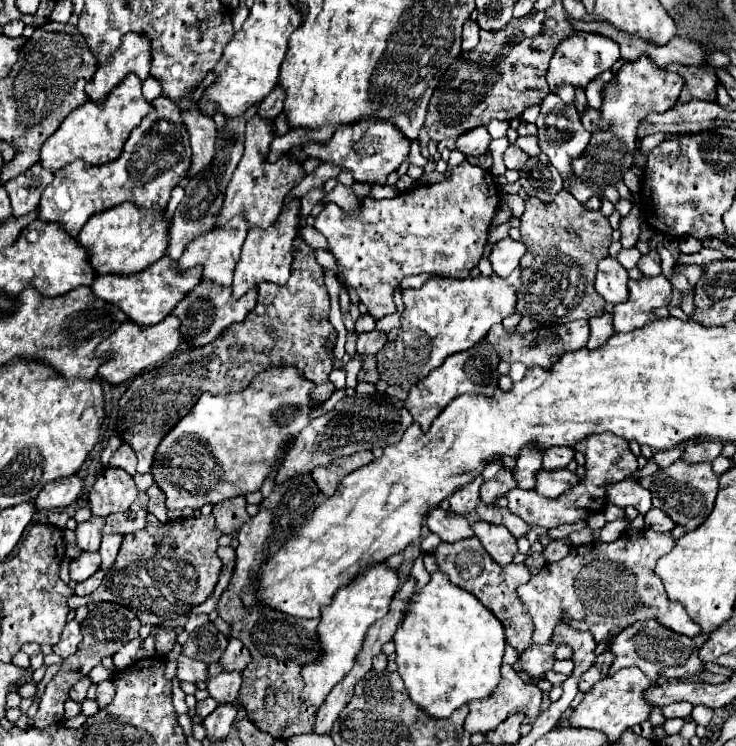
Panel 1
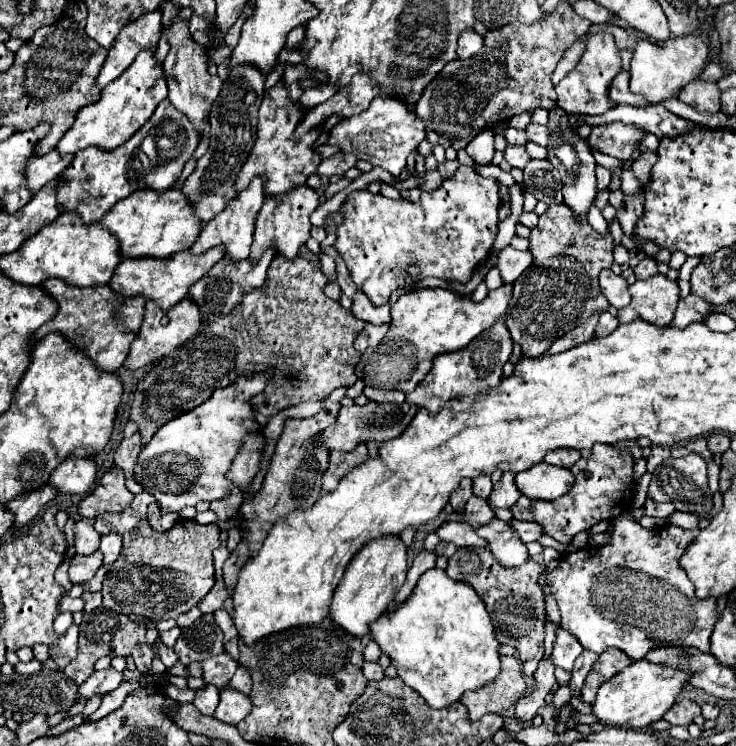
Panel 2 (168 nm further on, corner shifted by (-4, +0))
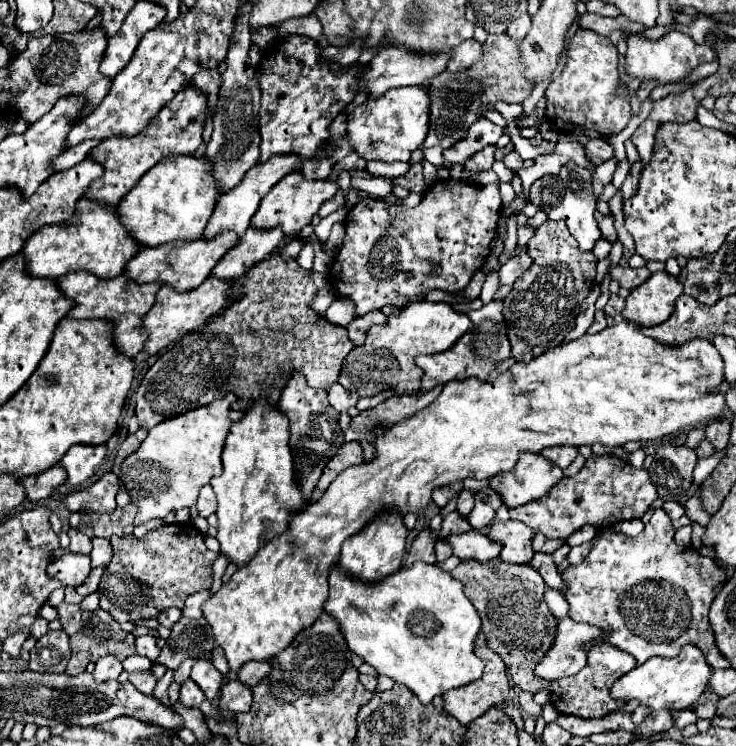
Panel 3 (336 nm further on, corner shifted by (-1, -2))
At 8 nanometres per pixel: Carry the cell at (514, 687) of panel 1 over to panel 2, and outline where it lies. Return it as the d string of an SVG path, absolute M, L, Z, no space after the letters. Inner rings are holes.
M500 656L500 674L496 676L496 682L488 682L480 690L464 694L460 702L468 708L468 720L476 722L484 714L494 712L502 714L504 708L512 706L518 698L522 698L526 684L522 666L514 656Z

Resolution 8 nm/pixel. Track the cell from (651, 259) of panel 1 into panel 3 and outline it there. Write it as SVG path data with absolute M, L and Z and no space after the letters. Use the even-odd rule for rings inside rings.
M611 264L609 272L611 272L611 278L619 280L621 286L625 286L629 290L637 288L639 284L643 284L651 276L651 272L647 268L621 268L617 264Z

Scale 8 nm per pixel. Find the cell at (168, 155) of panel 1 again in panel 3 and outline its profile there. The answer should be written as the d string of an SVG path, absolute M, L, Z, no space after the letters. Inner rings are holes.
M191 86L187 90L177 92L177 96L169 104L165 104L139 134L131 138L107 138L99 146L95 146L87 158L101 164L105 168L105 174L91 182L85 198L105 206L117 206L121 198L139 182L139 178L155 164L171 156L191 156L203 144L201 134L203 134L205 106L207 106L207 94Z

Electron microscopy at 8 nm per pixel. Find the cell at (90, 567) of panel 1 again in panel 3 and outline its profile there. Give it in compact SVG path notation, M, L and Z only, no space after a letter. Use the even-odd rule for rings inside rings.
M67 552L61 558L55 558L49 564L49 576L57 578L65 586L77 588L81 582L85 582L85 576L91 572L91 558L83 554Z

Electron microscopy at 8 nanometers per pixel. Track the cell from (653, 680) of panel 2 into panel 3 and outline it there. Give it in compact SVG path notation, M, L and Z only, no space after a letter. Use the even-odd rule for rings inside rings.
M685 646L677 658L649 658L645 664L635 666L631 672L621 676L611 686L611 698L615 700L639 700L641 706L651 712L659 710L683 710L691 708L701 694L707 690L711 678L711 668L703 652L695 646Z

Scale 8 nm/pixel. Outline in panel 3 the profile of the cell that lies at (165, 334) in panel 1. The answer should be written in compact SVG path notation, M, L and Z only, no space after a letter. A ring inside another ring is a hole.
M207 278L201 286L189 290L189 292L183 292L183 294L173 292L173 288L161 286L161 290L157 292L157 300L155 300L153 308L143 316L141 330L147 336L143 350L149 356L159 354L161 350L171 346L179 338L183 338L185 334L189 334L191 330L203 326L211 316L215 316L225 306L225 300L229 296L227 294L229 288L231 288L231 284L227 280L217 280L217 278Z

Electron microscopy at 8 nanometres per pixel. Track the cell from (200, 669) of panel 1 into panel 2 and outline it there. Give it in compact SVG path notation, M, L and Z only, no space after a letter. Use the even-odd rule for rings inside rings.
M154 642L152 646L156 648L156 656L164 662L166 668L170 668L170 666L174 666L174 664L178 662L178 656L176 656L176 652L174 652L170 646L166 646L166 644L162 644L162 642Z

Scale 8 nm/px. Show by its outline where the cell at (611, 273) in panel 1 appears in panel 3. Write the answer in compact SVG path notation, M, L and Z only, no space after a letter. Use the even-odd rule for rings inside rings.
M611 294L609 302L605 306L605 314L607 316L615 316L615 314L619 314L623 310L623 306L625 306L625 300L619 294Z

